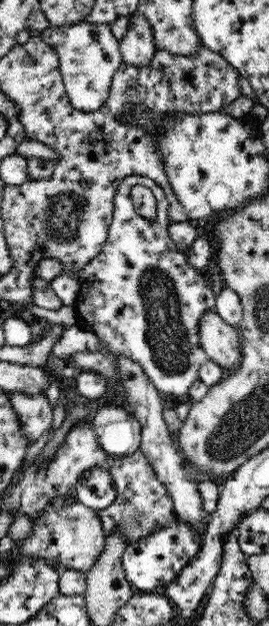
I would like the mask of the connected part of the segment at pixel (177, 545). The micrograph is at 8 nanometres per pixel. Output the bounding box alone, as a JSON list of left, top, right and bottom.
[122,520,202,592]

